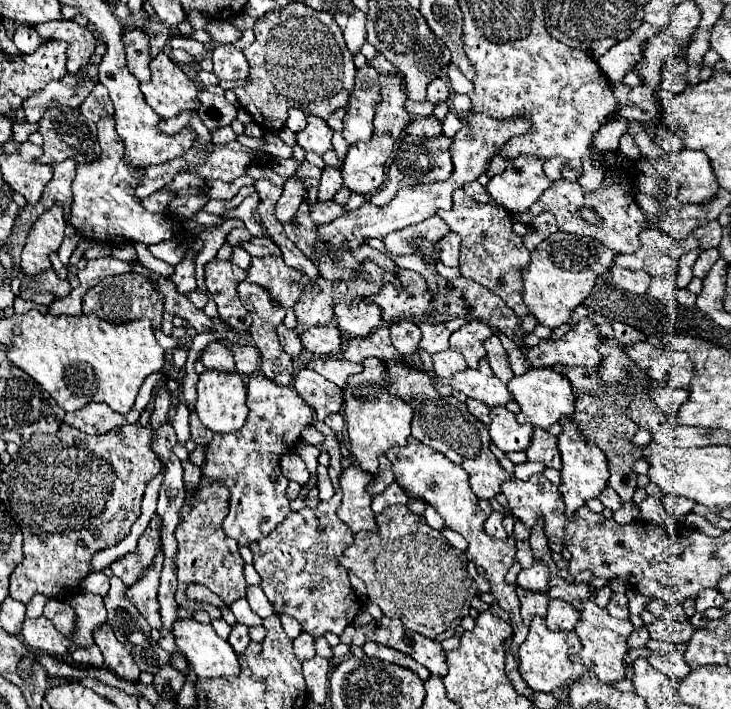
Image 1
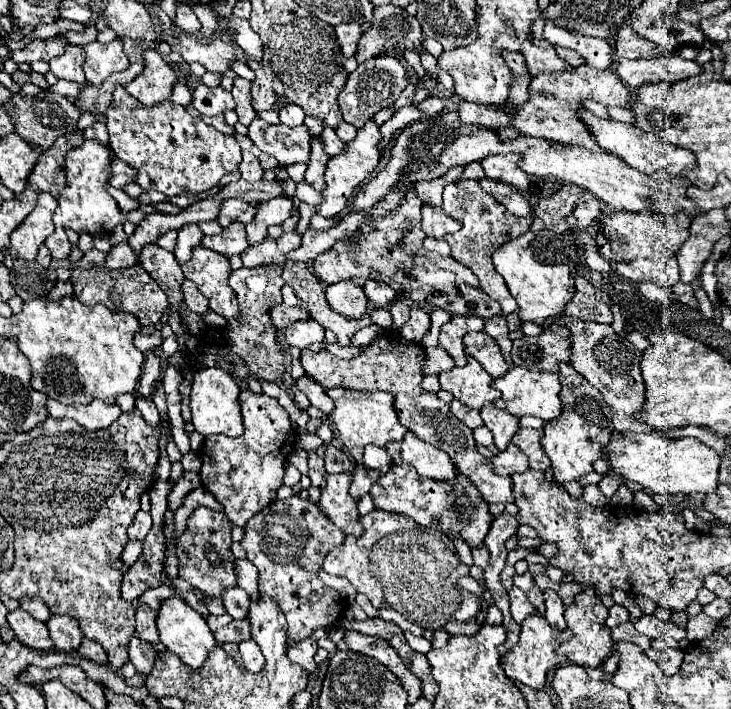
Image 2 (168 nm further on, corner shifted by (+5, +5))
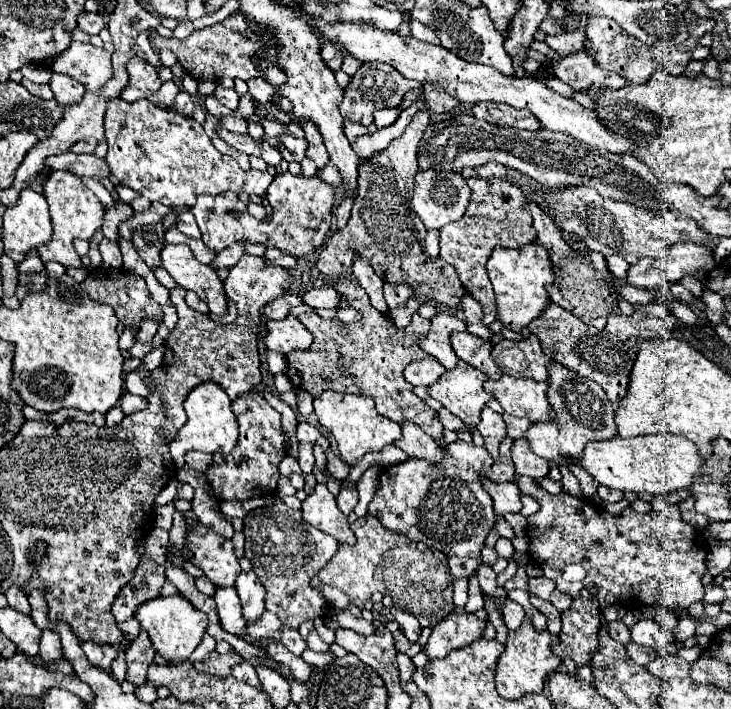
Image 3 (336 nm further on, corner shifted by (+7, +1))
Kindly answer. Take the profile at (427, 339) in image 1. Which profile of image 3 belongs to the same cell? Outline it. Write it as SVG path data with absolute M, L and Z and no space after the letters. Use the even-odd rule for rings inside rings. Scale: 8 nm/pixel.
M410 297L406 303L402 303L402 305L396 307L396 309L390 309L388 313L392 315L392 319L394 319L394 323L396 323L398 327L406 327L406 325L410 323L412 315L418 311L418 307L420 307L420 303L418 303L414 297Z

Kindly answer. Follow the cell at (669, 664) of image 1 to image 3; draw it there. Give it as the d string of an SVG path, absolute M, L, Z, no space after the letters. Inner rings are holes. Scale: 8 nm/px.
M658 655L646 669L658 679L674 679L674 677L688 677L690 663L686 663L678 655Z

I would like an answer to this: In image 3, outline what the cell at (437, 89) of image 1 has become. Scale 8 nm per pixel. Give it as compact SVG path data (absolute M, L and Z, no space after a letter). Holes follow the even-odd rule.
M396 107L396 109L376 111L376 113L374 113L374 125L376 125L378 129L382 129L382 127L386 127L386 125L392 125L392 123L398 119L398 115L400 115L400 109L398 109L398 107Z

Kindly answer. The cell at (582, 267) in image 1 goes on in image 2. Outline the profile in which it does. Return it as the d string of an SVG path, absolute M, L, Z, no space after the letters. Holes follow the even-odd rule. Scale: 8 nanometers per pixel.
M548 229L528 231L526 235L502 245L494 255L494 267L504 277L512 297L518 303L520 319L542 325L548 317L564 313L574 297L574 273L580 269L584 247L568 233L552 233Z

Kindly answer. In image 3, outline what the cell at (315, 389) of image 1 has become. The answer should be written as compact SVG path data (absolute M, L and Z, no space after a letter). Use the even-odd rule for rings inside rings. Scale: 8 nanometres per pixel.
M298 389L298 391L296 391L296 397L298 397L298 413L300 413L302 417L308 417L308 415L314 411L314 407L312 407L312 395L310 395L308 391Z

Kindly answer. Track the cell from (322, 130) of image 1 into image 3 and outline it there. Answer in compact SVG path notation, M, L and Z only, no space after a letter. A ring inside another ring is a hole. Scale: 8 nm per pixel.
M280 135L280 137L274 137L274 139L268 139L280 153L282 157L290 163L290 161L302 161L306 157L306 139L298 139L294 135Z

